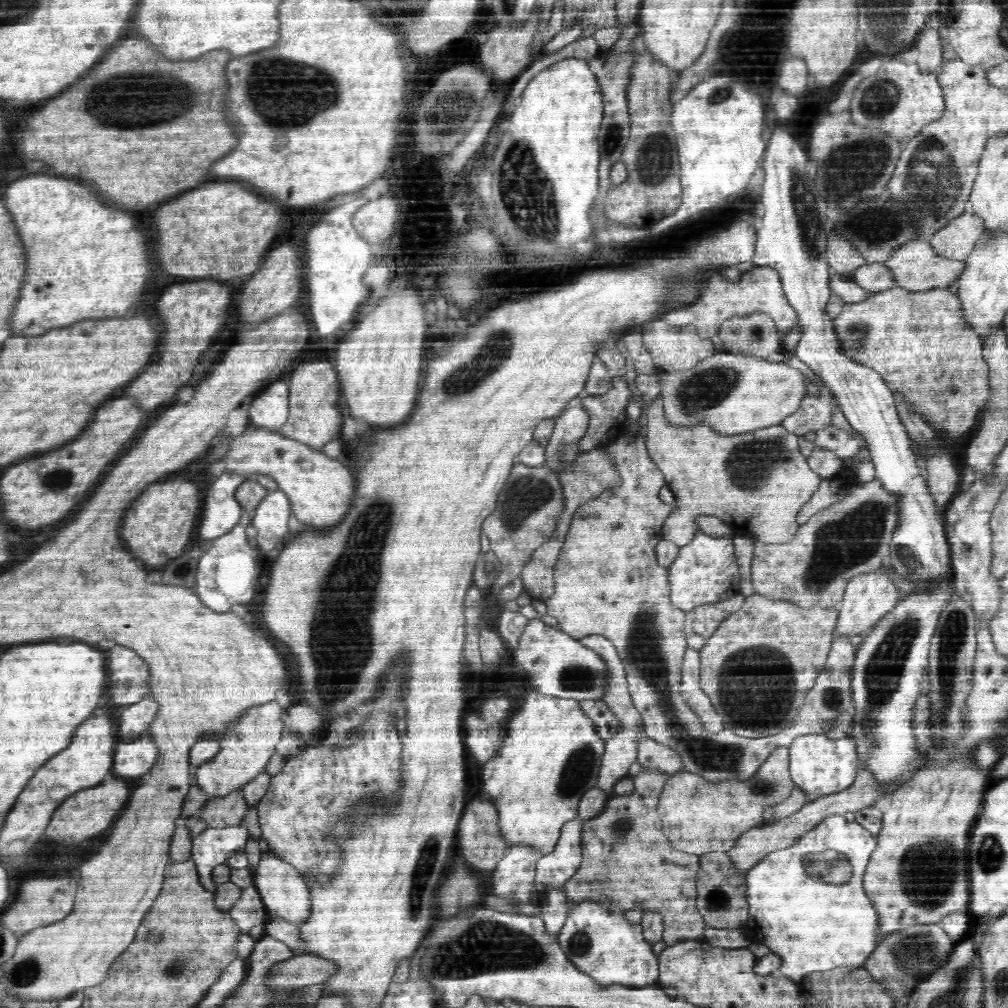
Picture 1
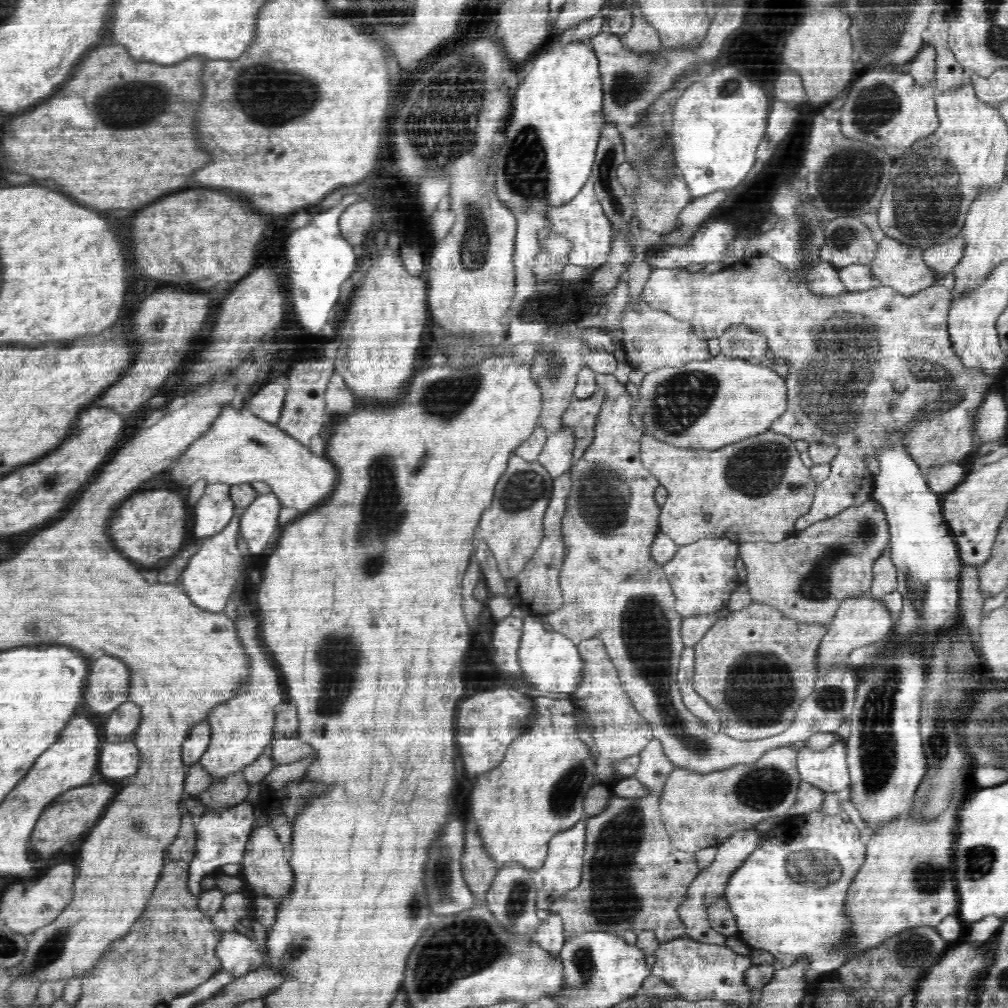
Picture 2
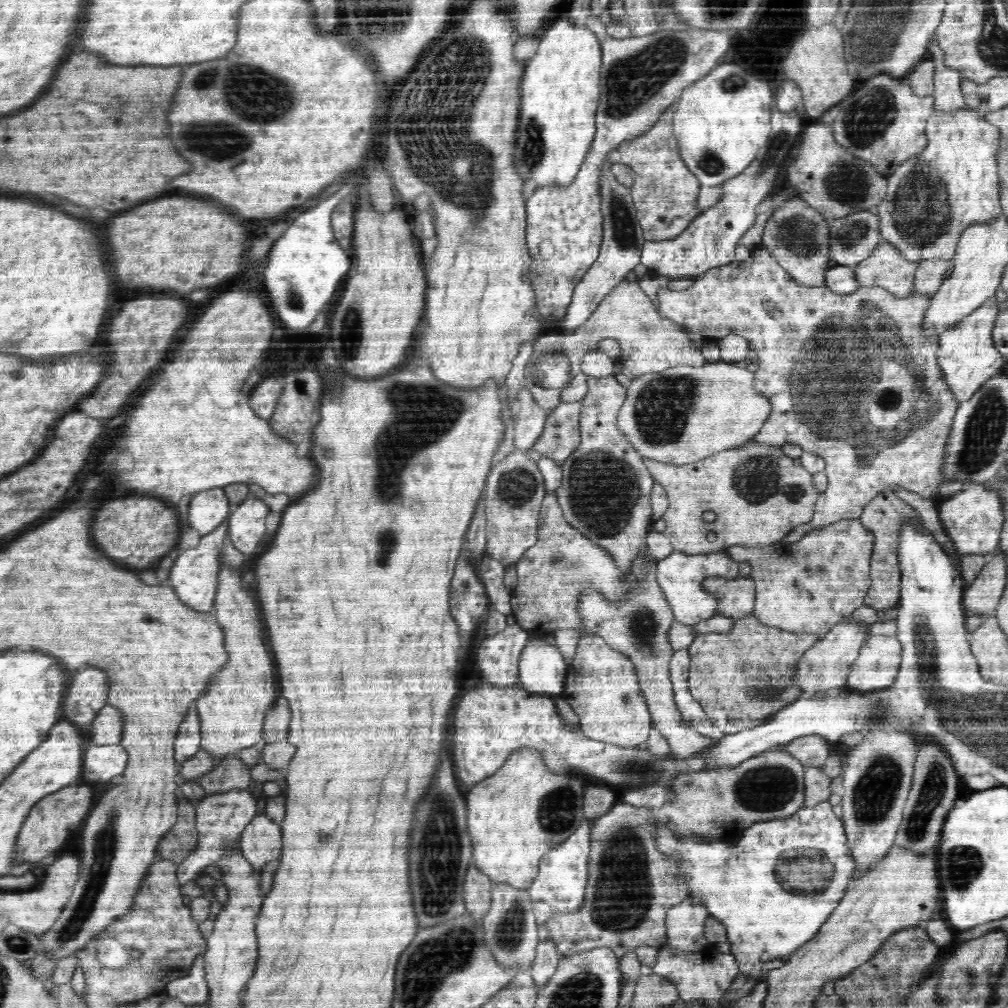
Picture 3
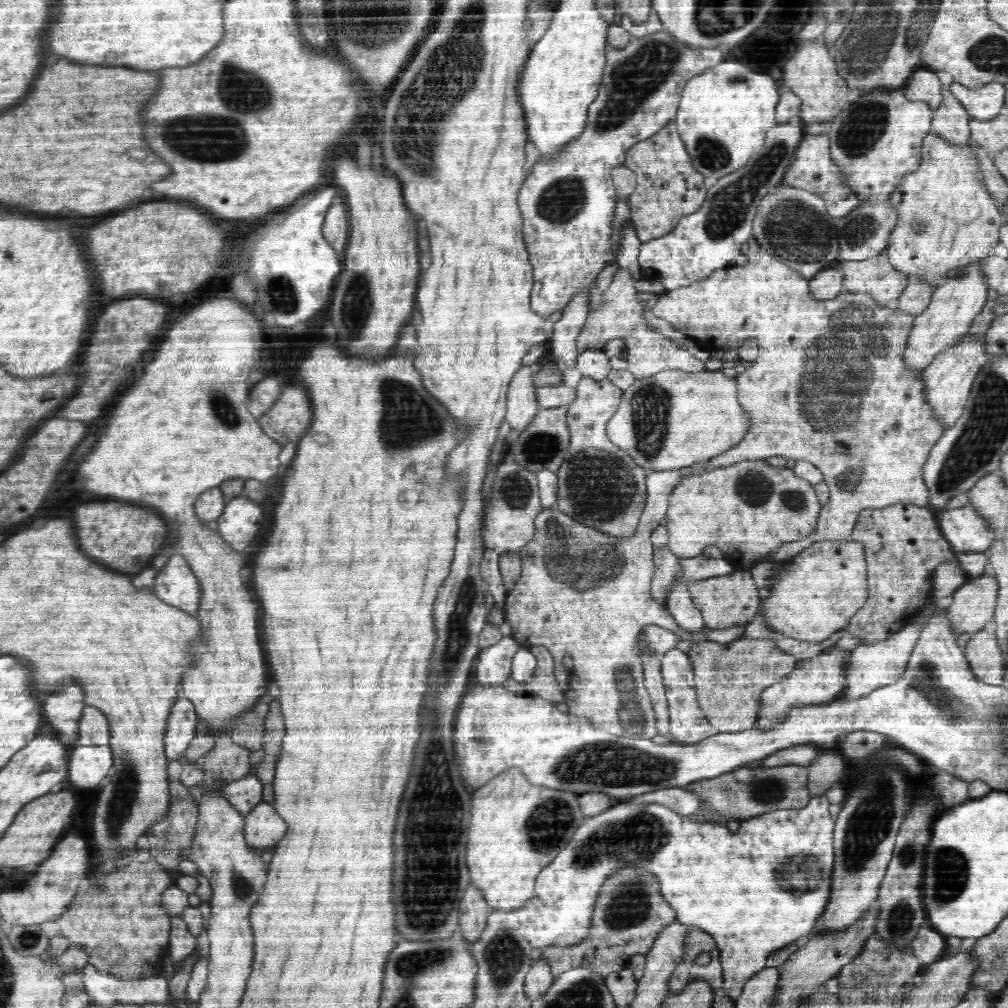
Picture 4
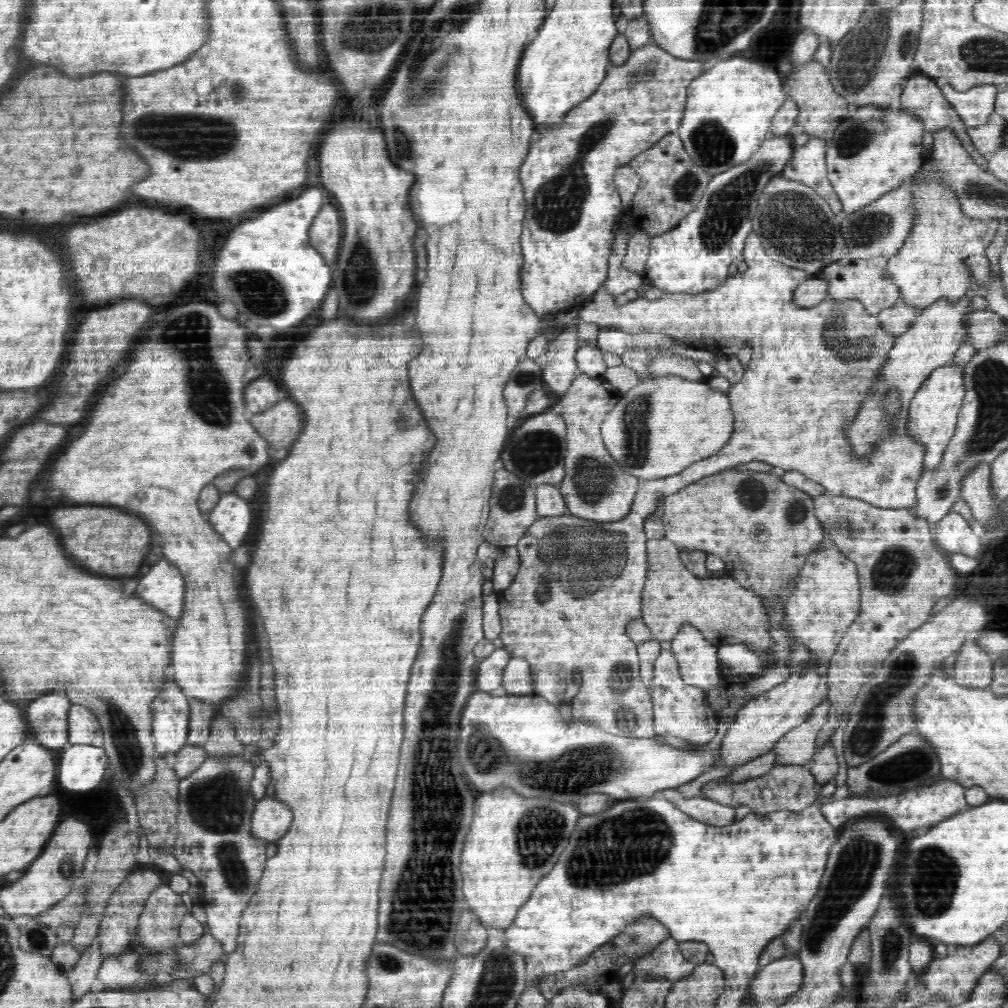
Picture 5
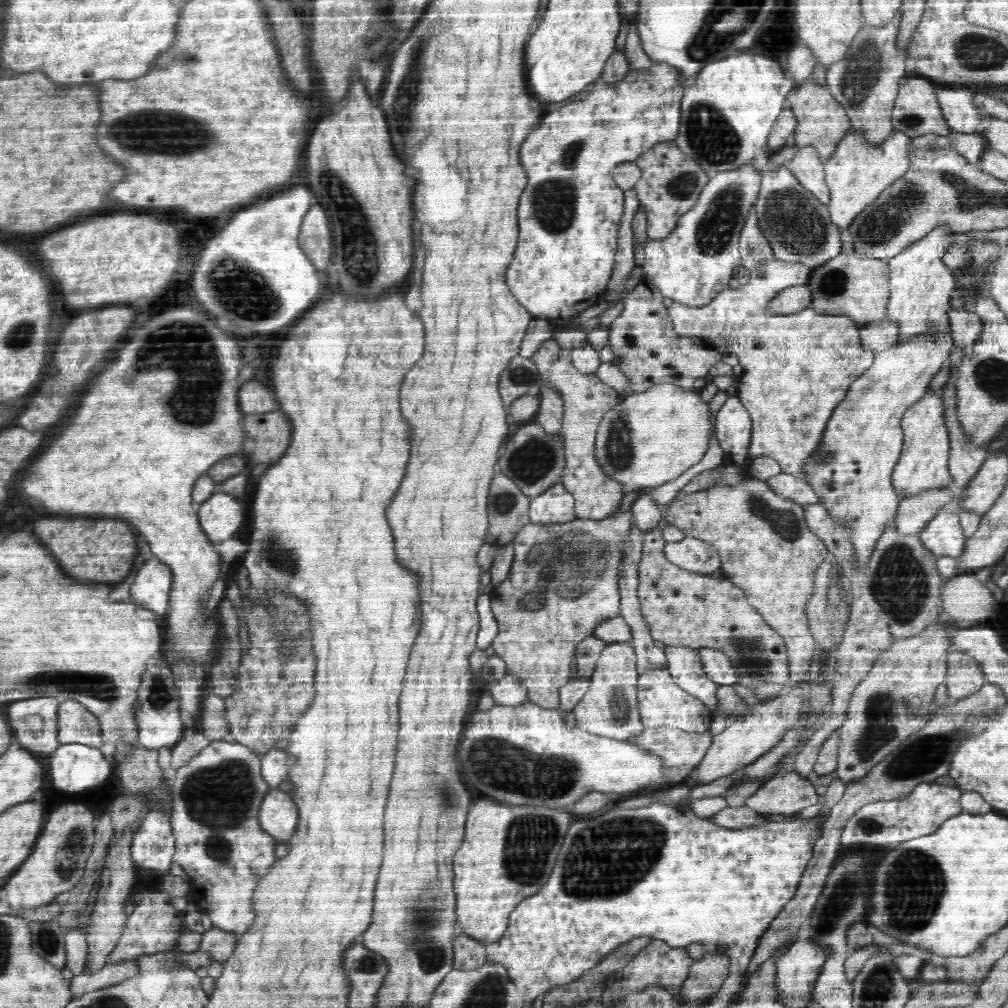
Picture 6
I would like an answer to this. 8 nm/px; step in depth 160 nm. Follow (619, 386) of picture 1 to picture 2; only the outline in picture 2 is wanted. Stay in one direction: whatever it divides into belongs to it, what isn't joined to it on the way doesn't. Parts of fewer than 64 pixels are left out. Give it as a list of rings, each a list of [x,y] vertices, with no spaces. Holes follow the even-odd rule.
[[[600,389],[596,395],[584,399],[576,398],[568,406],[563,424],[569,424],[575,428],[574,462],[579,461],[586,454],[586,450],[594,444],[597,423],[600,422],[600,414],[602,414],[606,398],[608,398],[608,391]]]

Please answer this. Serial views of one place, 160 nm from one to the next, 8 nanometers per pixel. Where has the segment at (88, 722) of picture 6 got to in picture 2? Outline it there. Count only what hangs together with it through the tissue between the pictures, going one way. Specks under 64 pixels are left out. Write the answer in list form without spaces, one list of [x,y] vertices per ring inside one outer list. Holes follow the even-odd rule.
[[[131,700],[112,711],[104,725],[104,741],[112,742],[135,734],[143,722],[143,707]]]

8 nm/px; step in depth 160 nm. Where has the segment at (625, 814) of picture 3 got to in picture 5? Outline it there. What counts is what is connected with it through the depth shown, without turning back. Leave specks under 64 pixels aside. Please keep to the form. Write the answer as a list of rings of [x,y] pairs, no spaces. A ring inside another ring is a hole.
[[[650,911],[642,913],[638,920],[626,924],[626,928],[620,930],[620,934],[614,936],[612,940],[606,941],[590,953],[580,965],[573,968],[565,969],[564,972],[545,973],[538,980],[538,987],[541,994],[547,1002],[557,996],[561,989],[568,988],[569,985],[586,985],[590,991],[600,992],[602,985],[613,983],[613,979],[617,976],[618,970],[624,964],[633,963],[642,955],[648,954],[652,949],[669,937],[670,931],[658,917],[654,917]]]

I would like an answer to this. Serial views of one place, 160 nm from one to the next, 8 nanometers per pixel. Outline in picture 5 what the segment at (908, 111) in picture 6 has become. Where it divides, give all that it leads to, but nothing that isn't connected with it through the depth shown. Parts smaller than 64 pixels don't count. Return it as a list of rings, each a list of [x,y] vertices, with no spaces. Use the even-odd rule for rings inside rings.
[[[924,74],[916,75],[910,77],[907,80],[906,86],[904,86],[900,99],[898,100],[896,107],[900,109],[910,109],[914,111],[920,119],[923,121],[923,127],[926,133],[931,133],[933,129],[940,129],[941,127],[951,127],[954,129],[954,133],[959,137],[959,141],[964,145],[964,148],[968,151],[968,154],[980,165],[980,168],[986,168],[987,159],[978,154],[974,145],[972,144],[972,139],[968,136],[967,128],[963,123],[963,119],[955,108],[951,105],[949,100],[946,100],[943,95],[942,88],[940,87],[940,82],[930,78]]]

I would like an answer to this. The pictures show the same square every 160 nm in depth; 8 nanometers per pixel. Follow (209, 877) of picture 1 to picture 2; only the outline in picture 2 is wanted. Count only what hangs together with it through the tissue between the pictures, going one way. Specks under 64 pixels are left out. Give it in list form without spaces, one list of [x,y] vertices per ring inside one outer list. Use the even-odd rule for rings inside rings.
[[[244,802],[238,807],[219,813],[207,812],[203,817],[193,819],[196,829],[195,854],[189,863],[191,869],[191,890],[192,893],[200,896],[205,891],[202,882],[226,864],[242,863],[247,849],[248,841],[254,830],[253,806]]]

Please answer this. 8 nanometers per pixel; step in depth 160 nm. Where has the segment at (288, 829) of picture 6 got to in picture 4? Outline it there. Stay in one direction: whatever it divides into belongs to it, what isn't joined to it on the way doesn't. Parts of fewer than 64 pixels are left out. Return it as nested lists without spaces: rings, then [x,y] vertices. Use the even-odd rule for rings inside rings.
[[[262,802],[245,814],[244,838],[248,848],[264,852],[274,848],[286,834],[288,825],[276,812],[273,805]]]

